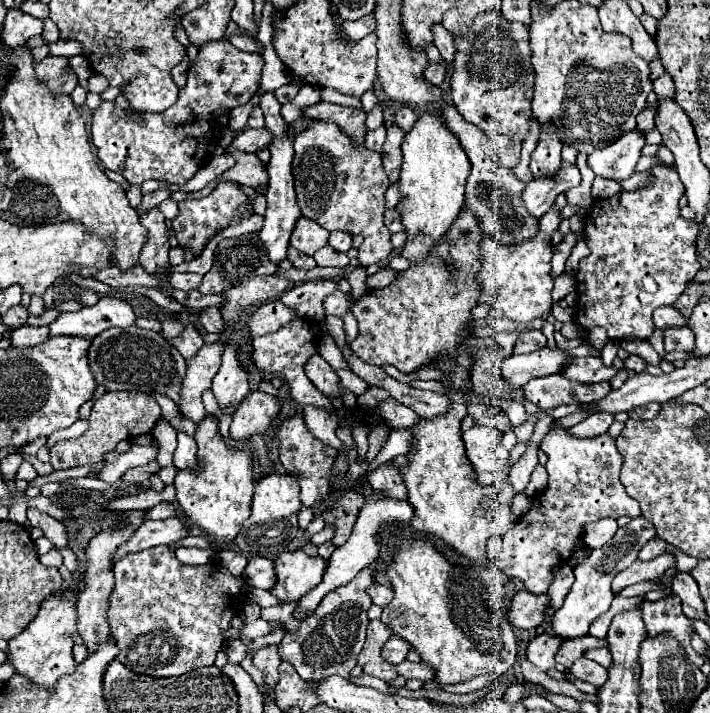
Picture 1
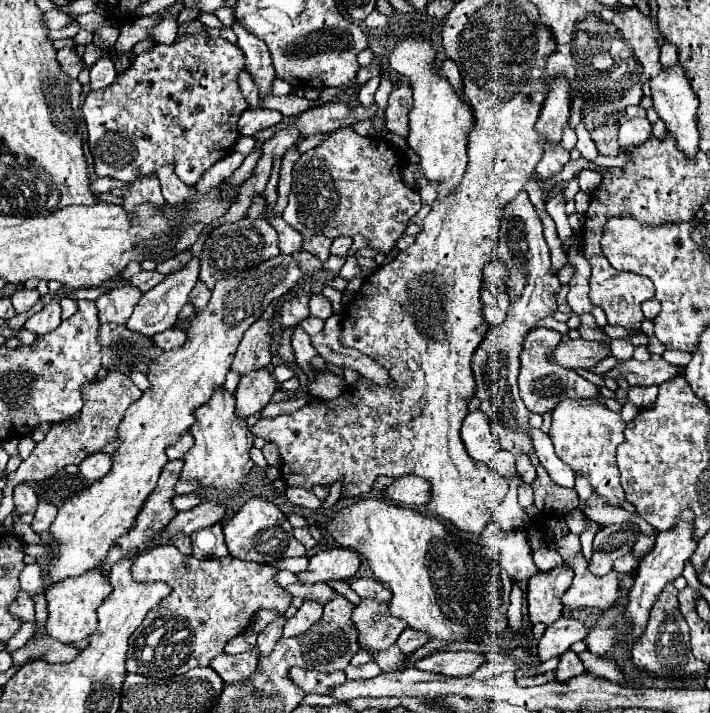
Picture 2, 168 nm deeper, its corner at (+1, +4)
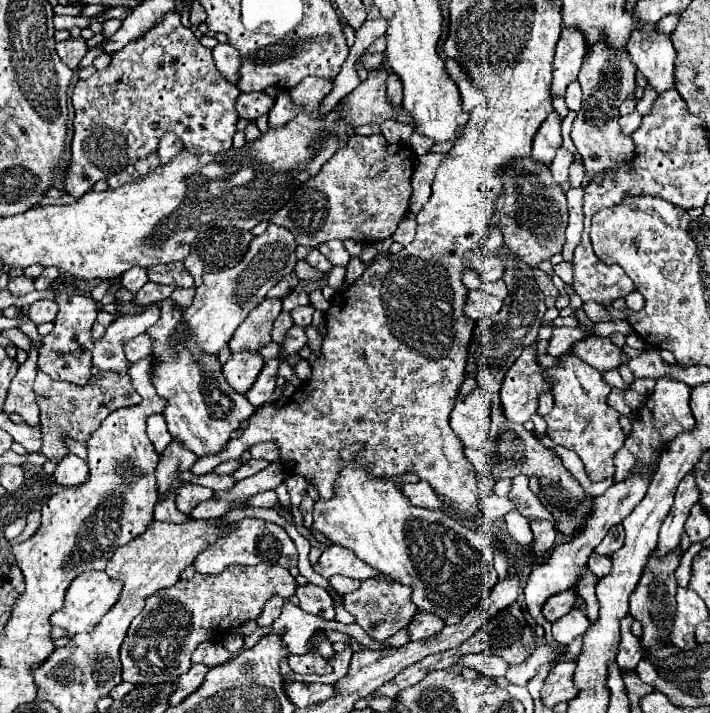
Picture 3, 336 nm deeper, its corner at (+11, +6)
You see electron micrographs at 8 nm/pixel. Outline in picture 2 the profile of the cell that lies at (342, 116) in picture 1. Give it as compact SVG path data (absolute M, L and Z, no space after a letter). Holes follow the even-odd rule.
M271 94L261 100L261 108L279 110L283 116L295 116L299 112L313 108L313 106L317 106L317 100L309 100L309 98L295 96L295 94L289 94L289 96L273 96Z

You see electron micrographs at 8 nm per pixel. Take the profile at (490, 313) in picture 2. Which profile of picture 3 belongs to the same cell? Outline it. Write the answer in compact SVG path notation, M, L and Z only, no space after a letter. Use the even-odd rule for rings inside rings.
M469 290L465 302L465 314L473 320L489 318L501 310L503 302L485 290Z

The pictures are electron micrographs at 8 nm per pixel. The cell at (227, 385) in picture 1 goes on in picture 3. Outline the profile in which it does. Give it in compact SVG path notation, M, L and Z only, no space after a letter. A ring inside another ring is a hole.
M265 298L257 308L249 312L249 316L235 330L233 338L229 340L231 352L239 352L239 350L257 352L261 344L271 342L271 326L273 320L279 316L279 312L281 312L281 300Z

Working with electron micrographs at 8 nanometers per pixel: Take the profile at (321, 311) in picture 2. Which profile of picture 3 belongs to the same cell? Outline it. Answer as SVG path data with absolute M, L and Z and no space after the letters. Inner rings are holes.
M299 306L299 308L295 308L295 310L291 312L291 318L293 318L293 324L295 324L295 326L305 328L305 326L309 326L311 320L313 320L313 308L311 308L311 306Z

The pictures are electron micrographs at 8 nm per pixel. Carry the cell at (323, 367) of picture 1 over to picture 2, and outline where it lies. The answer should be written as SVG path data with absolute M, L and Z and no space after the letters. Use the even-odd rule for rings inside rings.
M297 326L297 330L295 330L295 334L293 334L293 352L295 352L295 358L297 358L297 364L309 374L309 372L313 372L315 368L311 366L311 360L317 356L317 350L313 348L313 344L311 344L311 338L303 332L303 328L301 326Z

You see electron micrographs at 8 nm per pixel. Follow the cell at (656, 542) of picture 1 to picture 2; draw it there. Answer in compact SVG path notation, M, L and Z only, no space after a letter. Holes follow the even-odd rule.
M629 552L629 554L625 554L625 556L621 556L621 558L615 560L615 570L619 570L619 572L637 570L639 560L641 560L641 556L637 556L635 552Z

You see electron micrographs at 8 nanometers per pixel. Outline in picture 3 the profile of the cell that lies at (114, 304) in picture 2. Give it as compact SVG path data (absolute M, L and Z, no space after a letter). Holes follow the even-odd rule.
M133 266L125 272L125 276L121 276L123 284L127 284L129 292L137 292L149 278L147 278L147 270L141 266Z

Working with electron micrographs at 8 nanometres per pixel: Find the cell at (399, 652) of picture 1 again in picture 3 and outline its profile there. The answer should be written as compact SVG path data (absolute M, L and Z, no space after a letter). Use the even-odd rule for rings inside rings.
M417 612L417 618L413 618L413 624L409 624L409 638L411 640L423 640L437 632L441 632L445 622L435 616L433 612Z

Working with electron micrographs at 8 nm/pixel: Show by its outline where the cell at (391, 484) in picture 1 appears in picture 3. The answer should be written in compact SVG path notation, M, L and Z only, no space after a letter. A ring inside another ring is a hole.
M417 482L417 484L405 484L403 494L411 500L413 506L419 508L429 508L429 510L443 510L445 504L437 496L437 492L429 486L429 482Z

